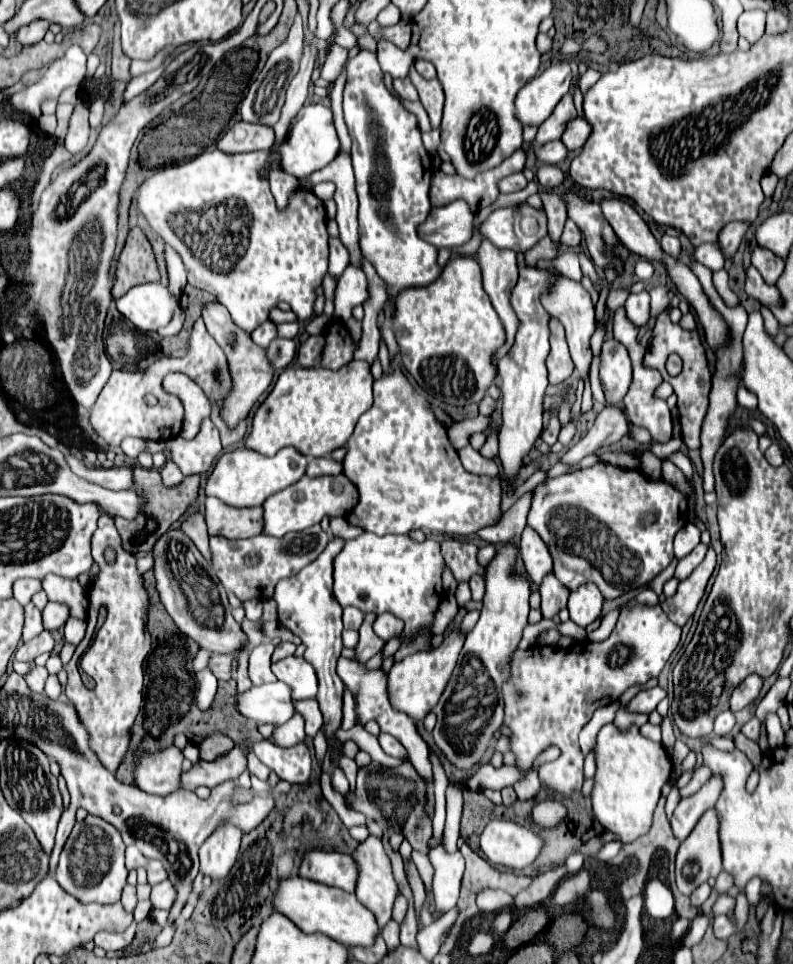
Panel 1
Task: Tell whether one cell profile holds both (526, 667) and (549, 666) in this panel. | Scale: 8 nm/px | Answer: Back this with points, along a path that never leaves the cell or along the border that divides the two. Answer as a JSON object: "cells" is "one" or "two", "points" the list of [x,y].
{"cells":"one","points":[[537,668]]}

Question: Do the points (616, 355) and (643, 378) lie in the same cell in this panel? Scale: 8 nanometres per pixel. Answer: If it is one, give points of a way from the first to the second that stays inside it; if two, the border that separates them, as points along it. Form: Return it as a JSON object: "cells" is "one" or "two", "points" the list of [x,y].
{"cells":"two","points":[[622,405],[624,397],[626,396],[626,393],[628,392],[630,385],[632,384],[631,359],[628,355],[628,350],[626,349],[626,347]]}

